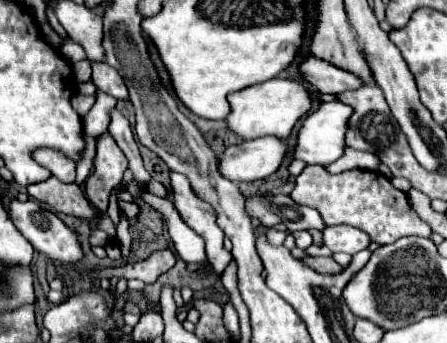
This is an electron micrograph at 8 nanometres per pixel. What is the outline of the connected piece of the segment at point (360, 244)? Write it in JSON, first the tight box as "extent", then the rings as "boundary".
{"extent":[323,225,371,255],"boundary":[[[335,225],[327,227],[323,231],[323,243],[333,251],[343,251],[349,255],[355,255],[371,245],[371,239],[365,235],[365,231],[351,227],[351,225]]]}

